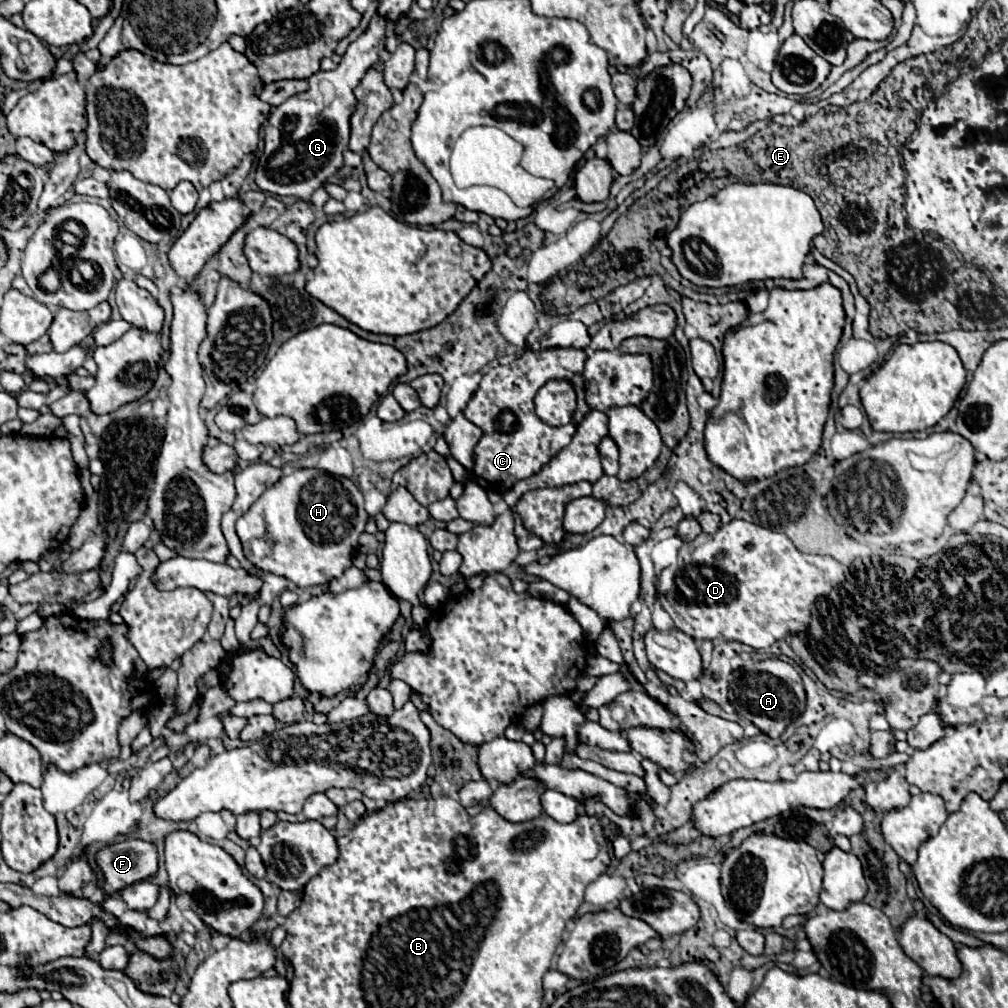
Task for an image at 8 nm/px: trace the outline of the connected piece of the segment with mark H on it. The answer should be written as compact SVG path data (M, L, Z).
M303 468L267 488L237 520L237 534L245 558L255 568L283 576L299 588L309 588L343 576L359 550L359 536L365 530L365 522L363 494L351 480Z

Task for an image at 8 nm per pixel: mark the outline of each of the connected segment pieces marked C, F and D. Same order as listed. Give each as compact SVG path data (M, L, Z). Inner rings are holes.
M547 348L547 350L527 350L523 356L513 360L507 366L497 366L489 374L483 376L479 390L469 400L469 406L463 410L465 418L477 424L483 430L483 438L475 446L475 468L473 478L483 486L487 492L503 494L507 492L515 482L529 478L531 474L537 474L559 450L563 450L571 436L575 434L575 428L579 426L581 418L591 410L585 402L585 386L583 386L583 362L585 352L575 348ZM549 380L567 380L573 382L577 388L577 410L569 424L565 426L549 426L541 422L541 418L535 414L533 398L539 392L543 384ZM501 412L513 412L515 430L501 432L497 426L497 418Z
M127 838L117 844L101 846L95 854L95 862L103 876L101 892L111 896L113 892L155 876L159 854L153 842Z
M731 520L729 524L721 526L715 534L699 534L695 540L683 544L679 548L679 562L667 566L665 570L661 570L659 578L657 578L657 600L661 602L663 610L671 616L673 624L677 630L689 634L693 640L729 640L729 642L741 642L745 646L751 646L753 650L769 650L769 646L781 638L785 638L791 632L803 632L809 624L809 608L815 602L815 598L829 594L839 582L843 582L845 578L845 566L841 566L837 560L829 558L829 556L811 556L811 554L801 554L791 540L785 534L779 532L771 532L767 528L761 528L753 522L745 522L745 520Z

